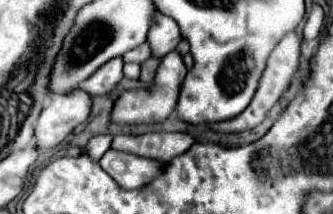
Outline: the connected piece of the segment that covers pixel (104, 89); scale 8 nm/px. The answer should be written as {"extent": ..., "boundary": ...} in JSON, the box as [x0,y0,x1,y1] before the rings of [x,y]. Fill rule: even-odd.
{"extent":[80,58,122,96],"boundary":[[[112,58],[110,62],[106,62],[104,66],[100,66],[86,82],[80,84],[82,90],[86,90],[88,94],[96,96],[96,94],[108,94],[110,90],[116,88],[116,84],[122,80],[122,58]]]}

